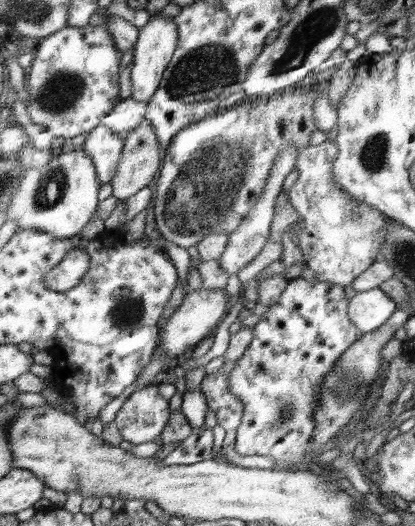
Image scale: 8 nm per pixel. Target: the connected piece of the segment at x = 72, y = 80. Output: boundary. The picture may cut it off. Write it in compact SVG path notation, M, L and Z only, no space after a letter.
M107 25L65 28L50 34L35 44L35 59L25 74L25 84L29 92L25 102L28 114L34 124L41 126L45 132L53 132L57 138L75 138L83 132L93 130L103 122L113 110L115 98L119 95L119 63L122 52L116 47L115 41Z

